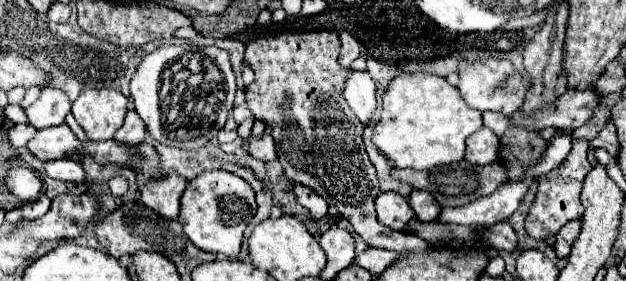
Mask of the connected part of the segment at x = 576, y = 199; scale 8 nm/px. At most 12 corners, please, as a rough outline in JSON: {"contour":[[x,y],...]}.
{"contour":[[586,139],[538,179],[526,217],[534,239],[582,217],[580,191],[592,169]]}

